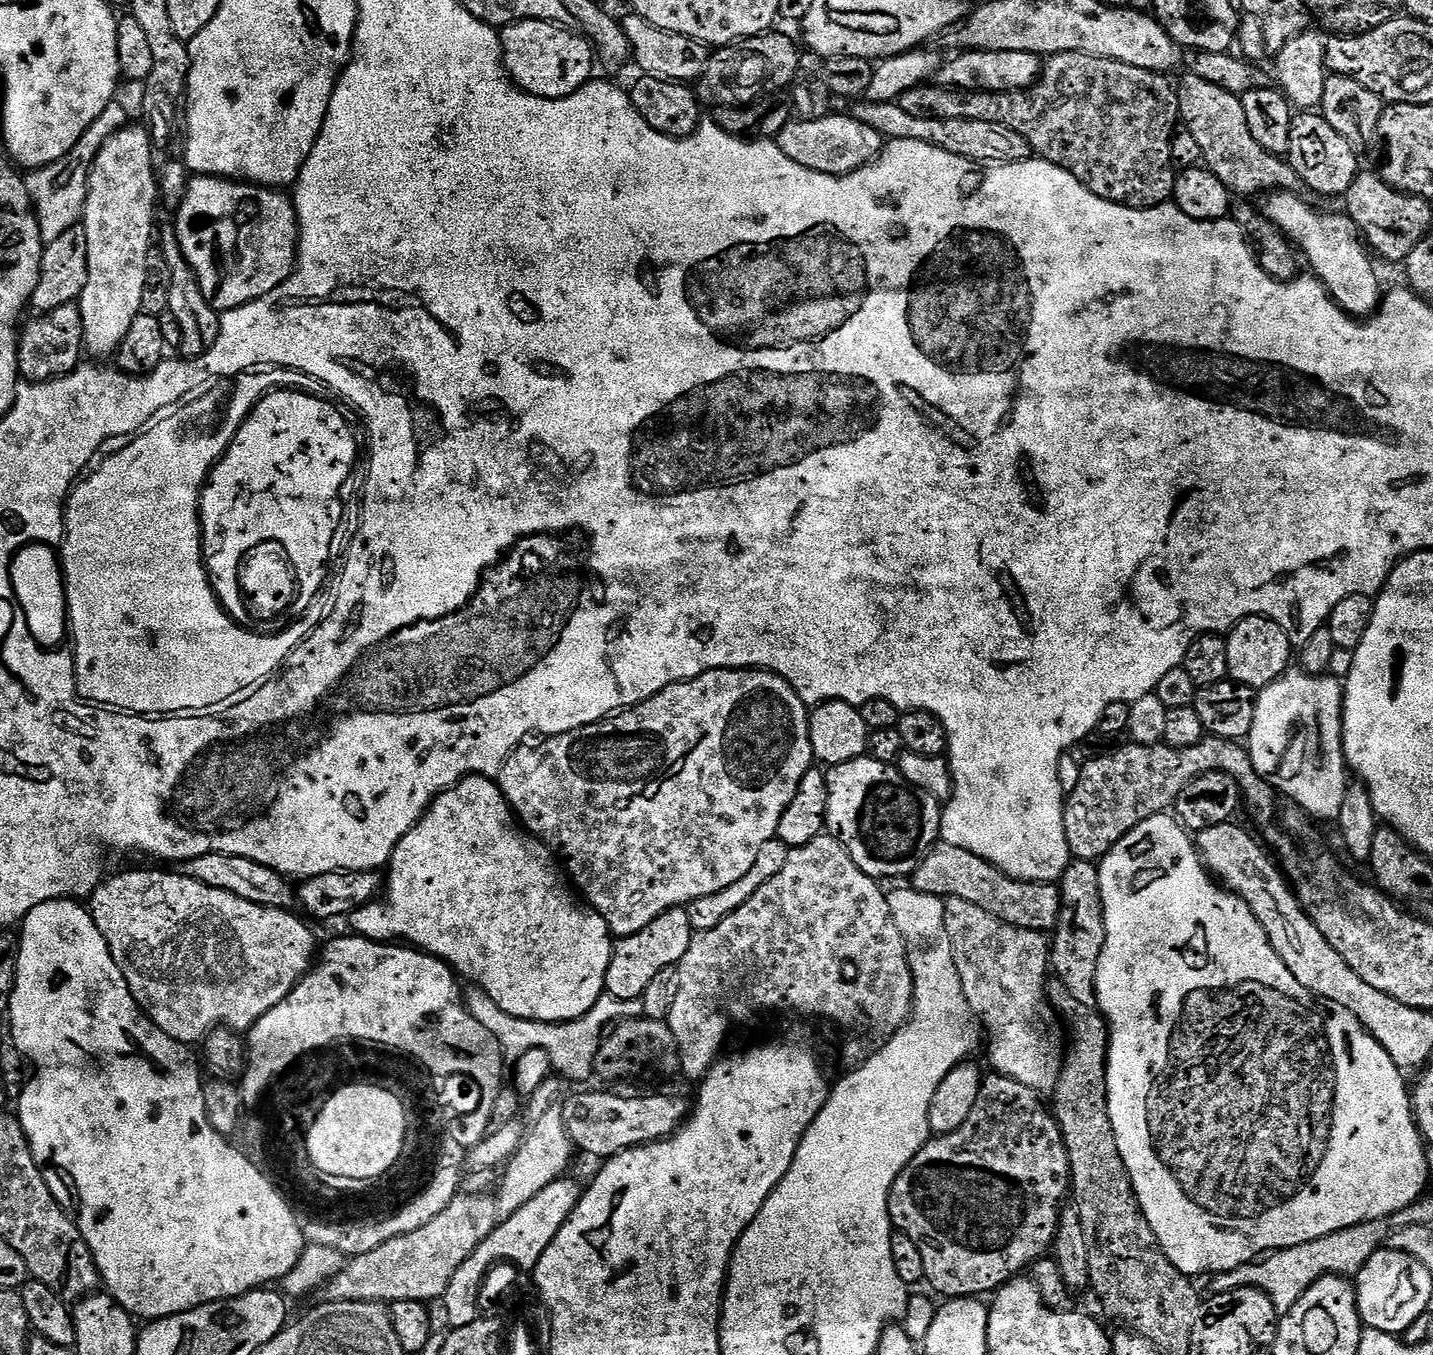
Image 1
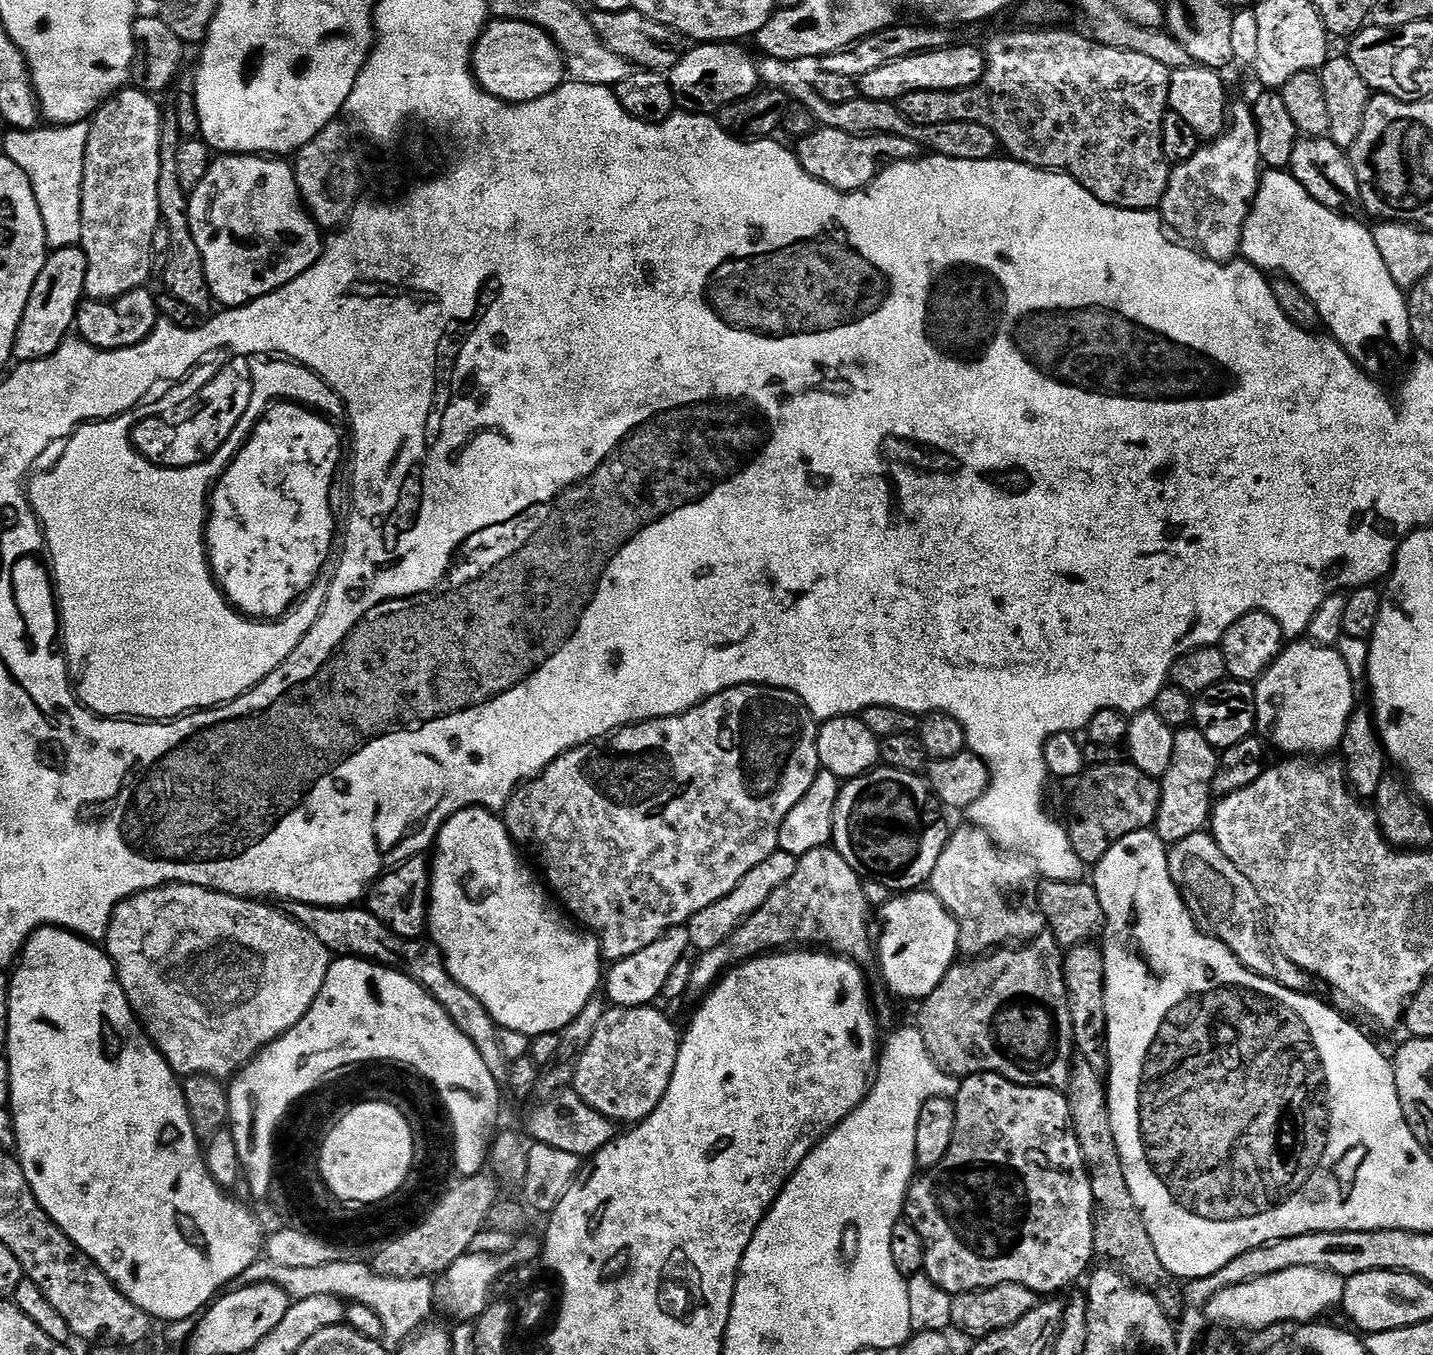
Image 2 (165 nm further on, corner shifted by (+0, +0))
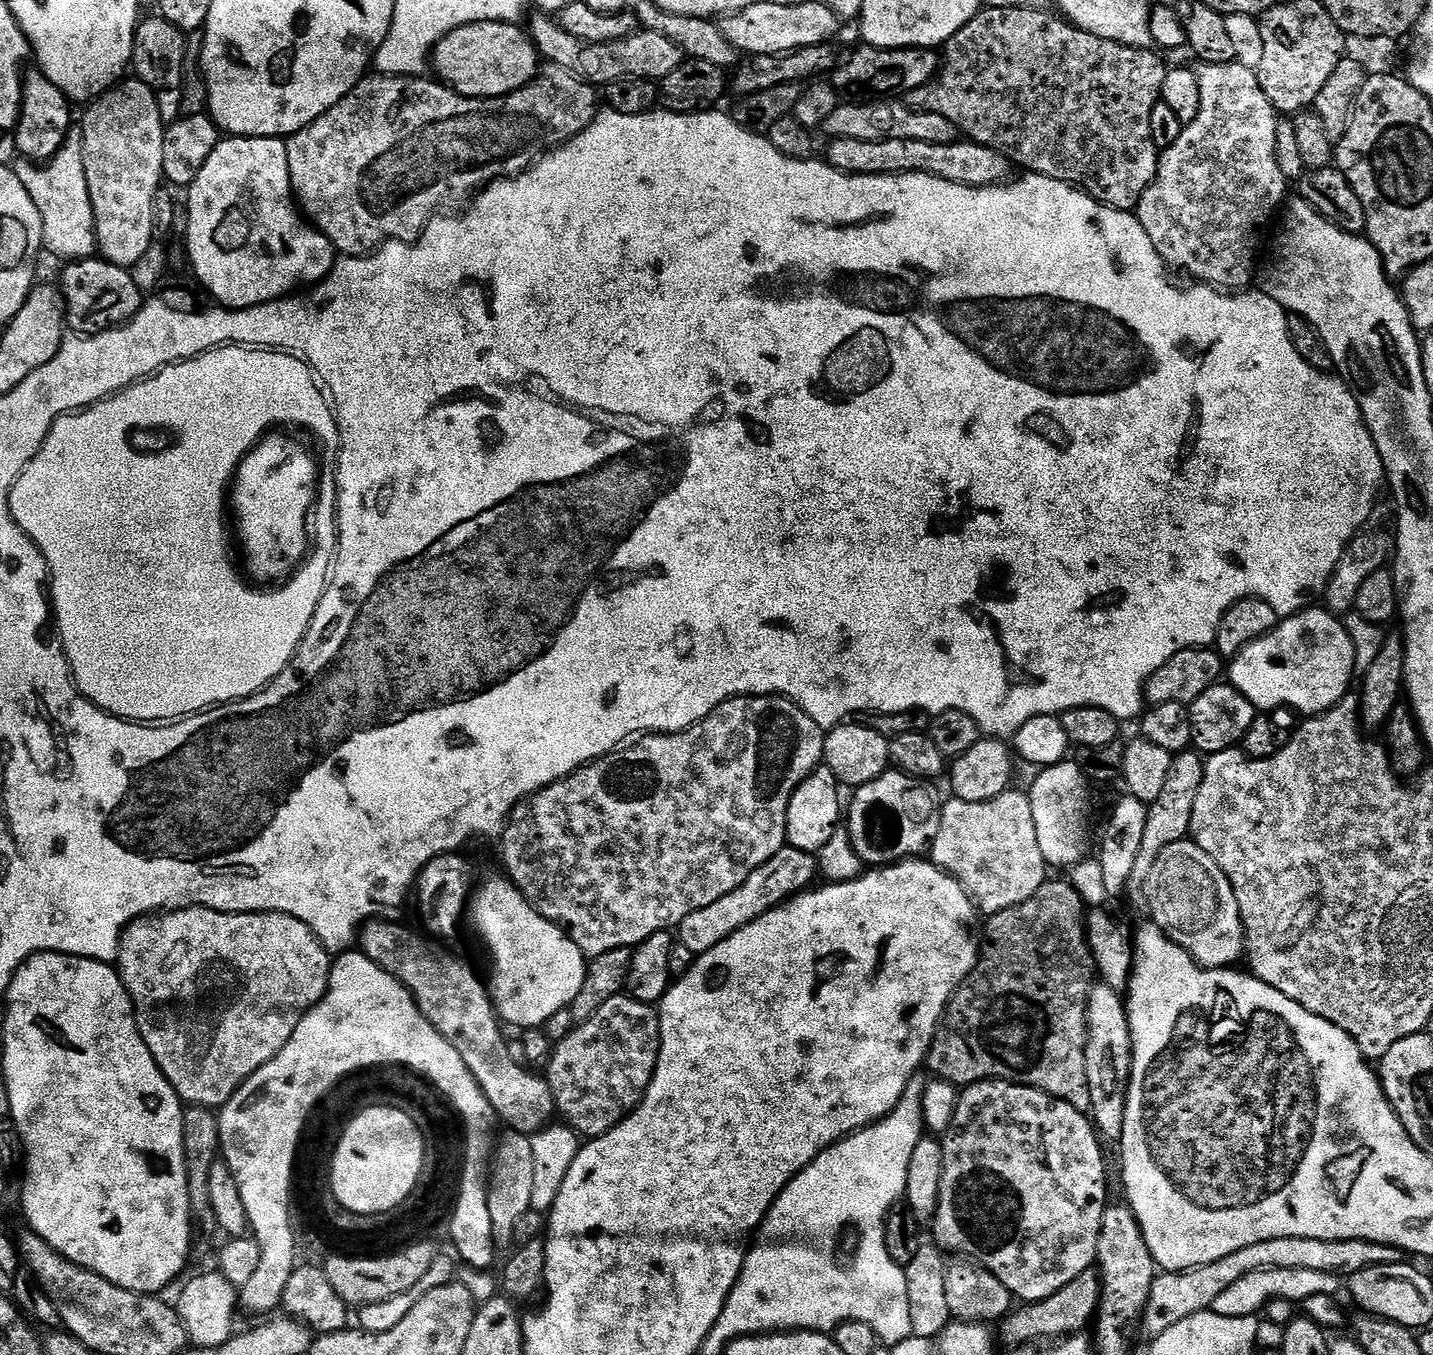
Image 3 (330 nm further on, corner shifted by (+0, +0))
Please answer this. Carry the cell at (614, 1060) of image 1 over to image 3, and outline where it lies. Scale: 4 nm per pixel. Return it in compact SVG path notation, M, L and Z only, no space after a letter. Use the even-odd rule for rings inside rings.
M627 994L610 998L588 1021L577 1023L571 1034L552 1049L546 1079L557 1113L561 1117L564 1115L563 1123L584 1138L601 1136L621 1124L642 1102L652 1081L659 1053L660 1017L657 1009Z

